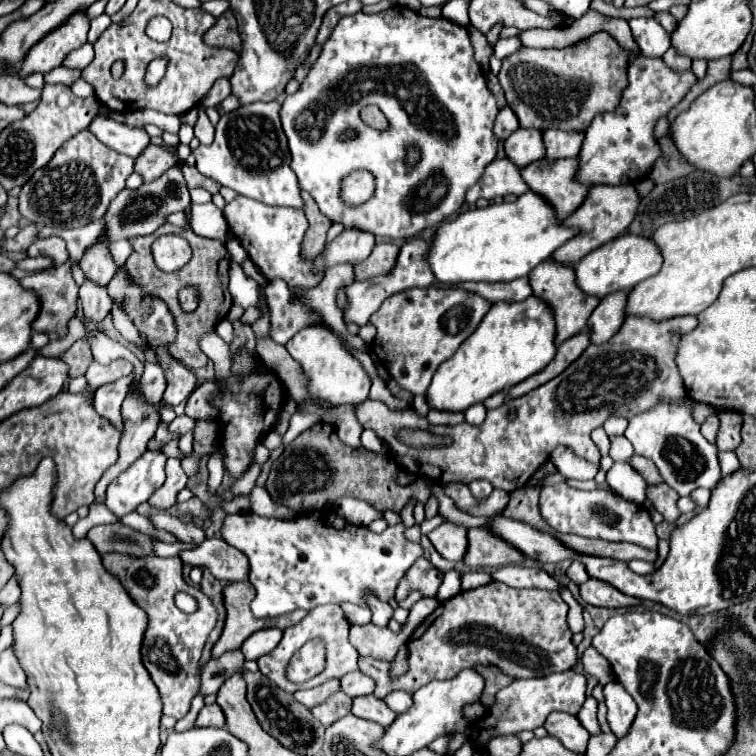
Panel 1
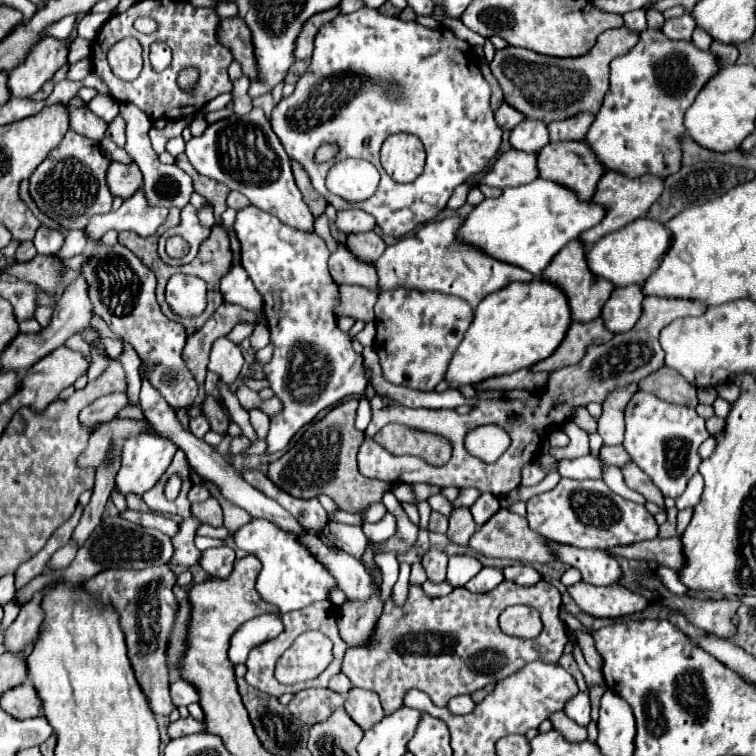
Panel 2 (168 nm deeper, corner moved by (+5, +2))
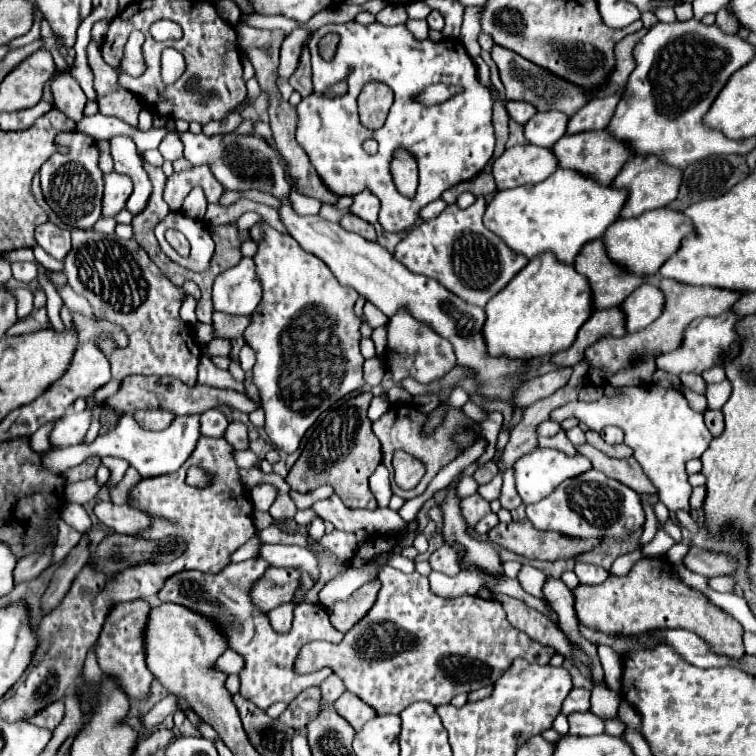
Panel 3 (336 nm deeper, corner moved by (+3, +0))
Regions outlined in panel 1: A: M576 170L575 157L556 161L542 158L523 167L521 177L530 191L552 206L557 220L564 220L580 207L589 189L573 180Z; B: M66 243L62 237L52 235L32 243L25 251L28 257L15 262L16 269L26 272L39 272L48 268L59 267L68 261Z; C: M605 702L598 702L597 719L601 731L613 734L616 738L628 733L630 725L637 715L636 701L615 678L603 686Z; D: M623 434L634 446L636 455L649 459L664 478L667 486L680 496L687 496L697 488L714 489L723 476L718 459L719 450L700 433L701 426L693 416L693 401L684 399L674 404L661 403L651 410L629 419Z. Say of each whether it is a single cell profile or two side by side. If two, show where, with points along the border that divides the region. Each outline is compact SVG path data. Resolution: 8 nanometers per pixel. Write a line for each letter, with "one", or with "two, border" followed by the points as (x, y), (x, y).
A: one
B: two, border (28, 257), (48, 257), (53, 265)
C: two, border (605, 702), (606, 719), (613, 733)
D: one

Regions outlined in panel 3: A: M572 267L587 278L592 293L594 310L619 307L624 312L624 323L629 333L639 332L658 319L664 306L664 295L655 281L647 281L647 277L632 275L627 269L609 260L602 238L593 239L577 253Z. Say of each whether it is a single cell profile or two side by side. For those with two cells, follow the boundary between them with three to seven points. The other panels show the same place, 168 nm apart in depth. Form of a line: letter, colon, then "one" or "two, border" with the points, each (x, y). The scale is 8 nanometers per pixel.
A: two, border (646, 281), (631, 293), (617, 305)

